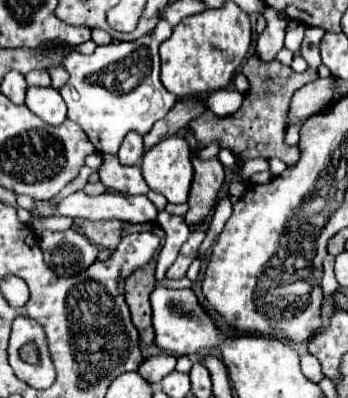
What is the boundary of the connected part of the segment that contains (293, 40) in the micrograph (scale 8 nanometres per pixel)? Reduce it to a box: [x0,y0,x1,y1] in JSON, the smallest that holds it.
[286,22,306,52]

